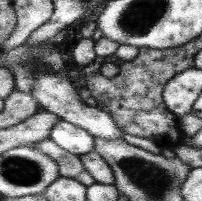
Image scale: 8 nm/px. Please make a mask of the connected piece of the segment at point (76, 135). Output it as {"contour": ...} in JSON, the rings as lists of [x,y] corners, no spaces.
{"contour":[[[60,120],[56,123],[51,129],[49,138],[55,141],[61,149],[66,149],[78,157],[91,153],[95,149],[95,137],[88,133],[88,130],[69,121]]]}

